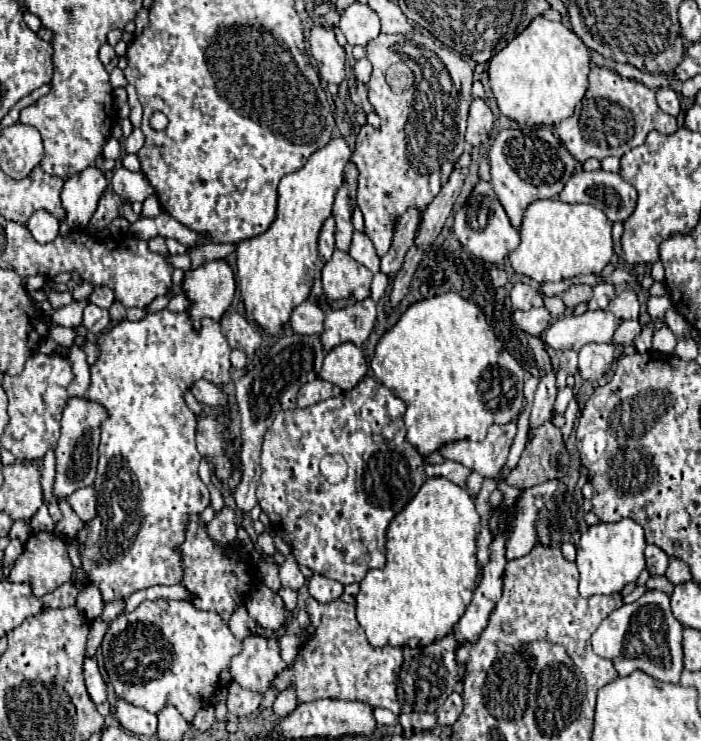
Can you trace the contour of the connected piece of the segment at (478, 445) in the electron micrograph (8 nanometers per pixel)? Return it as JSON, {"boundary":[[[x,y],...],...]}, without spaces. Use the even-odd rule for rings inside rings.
{"boundary":[[[516,422],[492,424],[488,428],[488,436],[482,442],[456,440],[444,444],[438,452],[446,460],[460,462],[470,470],[476,470],[484,478],[490,478],[496,476],[504,466],[514,438],[516,438]]]}

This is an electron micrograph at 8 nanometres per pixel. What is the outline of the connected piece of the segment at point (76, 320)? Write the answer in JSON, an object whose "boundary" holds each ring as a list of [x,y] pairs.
{"boundary":[[[88,298],[72,300],[68,306],[62,306],[52,312],[52,320],[64,328],[78,328],[82,326],[82,312],[88,306]]]}

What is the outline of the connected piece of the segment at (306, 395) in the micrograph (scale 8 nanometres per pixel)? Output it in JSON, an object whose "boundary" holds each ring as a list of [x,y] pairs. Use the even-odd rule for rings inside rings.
{"boundary":[[[316,378],[314,382],[308,382],[300,388],[298,392],[298,406],[300,408],[306,408],[306,406],[312,406],[316,402],[322,402],[322,400],[328,400],[332,398],[332,384],[330,382],[324,382],[320,378]]]}

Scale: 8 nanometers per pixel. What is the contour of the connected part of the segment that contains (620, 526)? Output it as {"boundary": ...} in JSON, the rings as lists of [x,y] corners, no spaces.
{"boundary":[[[624,518],[620,522],[612,524],[596,524],[590,526],[578,542],[578,556],[576,566],[580,570],[580,596],[610,596],[618,594],[626,584],[632,584],[638,580],[640,572],[644,570],[644,530],[640,524],[636,524],[630,518]]]}

